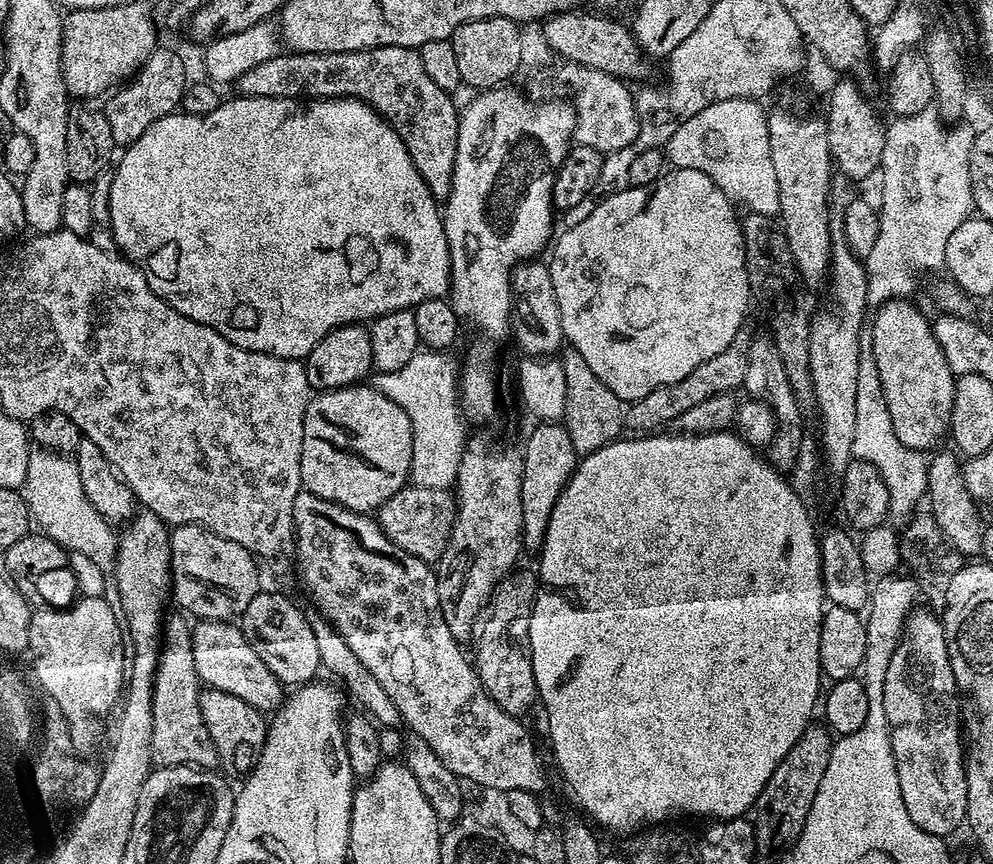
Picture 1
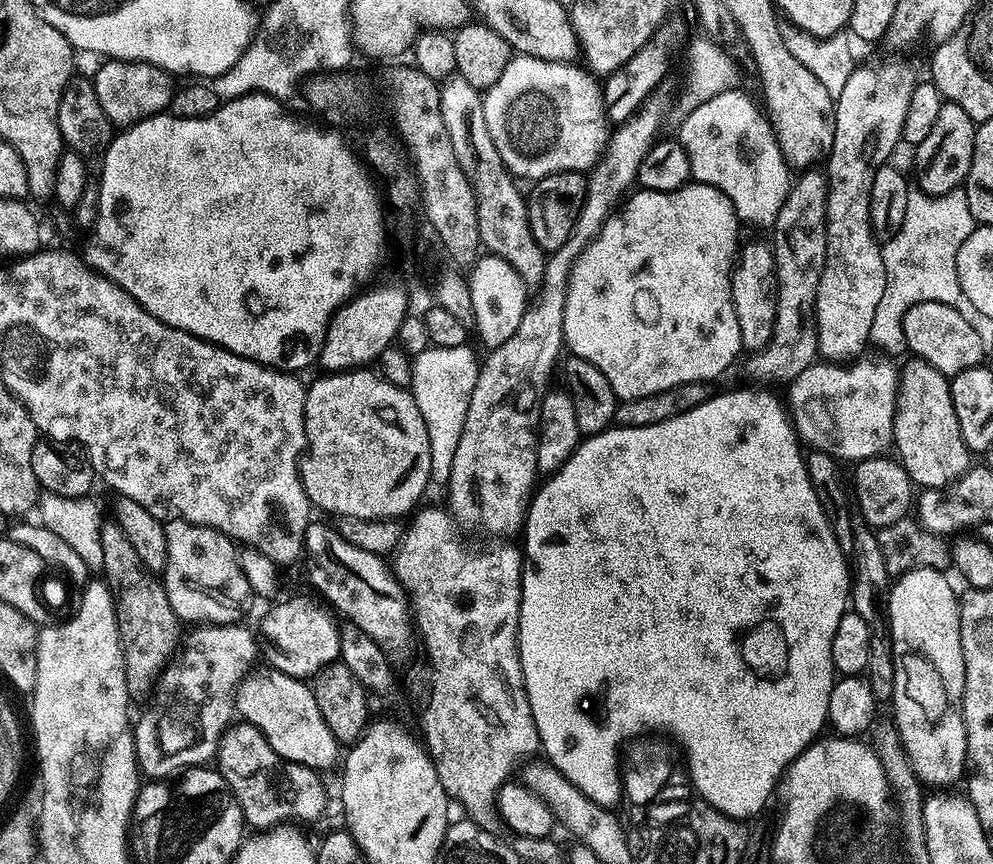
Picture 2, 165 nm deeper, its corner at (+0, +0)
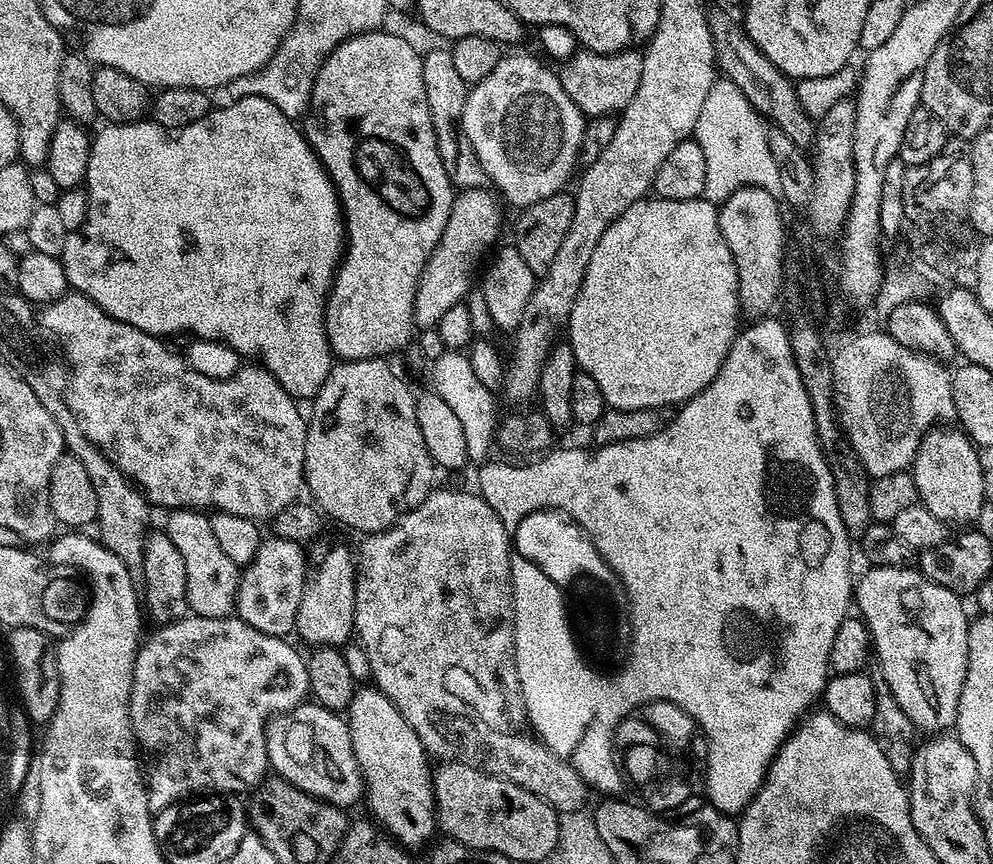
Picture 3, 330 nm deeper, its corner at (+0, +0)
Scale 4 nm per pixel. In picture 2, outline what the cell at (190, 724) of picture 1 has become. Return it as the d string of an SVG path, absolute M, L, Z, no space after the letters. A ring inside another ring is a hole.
M115 522L103 523L100 533L102 534L102 552L104 554L102 576L108 587L114 590L116 597L118 634L124 655L124 673L126 674L128 695L133 701L144 700L151 694L152 687L154 687L154 692L162 673L169 667L170 661L177 655L178 649L181 647L182 632L180 636L180 627L182 627L182 621L179 616L174 614L174 606L170 606L170 598L166 598L163 579L143 564L142 558L138 556L138 552L130 544L130 539L126 538L126 534L118 524Z

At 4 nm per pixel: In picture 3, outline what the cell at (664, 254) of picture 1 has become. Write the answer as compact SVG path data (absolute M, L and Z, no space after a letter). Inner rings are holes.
M645 198L628 207L608 227L606 234L602 234L602 238L598 238L598 246L594 246L590 266L586 266L584 281L578 290L574 310L566 325L566 340L574 350L574 358L579 371L590 374L590 378L594 378L594 382L598 382L598 390L602 390L602 398L607 407L618 410L672 408L683 405L699 392L704 391L708 384L714 382L722 362L728 357L730 346L736 341L738 329L741 327L740 320L742 321L742 313L738 298L738 274L734 266L734 258L730 254L730 246L726 246L720 233L720 213L717 205L703 198L699 200Z

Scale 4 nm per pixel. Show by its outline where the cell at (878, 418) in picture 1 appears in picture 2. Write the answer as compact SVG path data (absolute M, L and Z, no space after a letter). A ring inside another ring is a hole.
M963 187L940 195L932 195L921 190L909 191L906 198L906 218L902 218L902 226L882 248L886 266L886 290L882 290L882 299L878 302L878 310L874 313L874 322L870 322L870 344L873 349L876 347L882 352L880 354L887 354L889 357L900 351L903 353L907 349L904 316L914 306L922 302L942 302L953 306L961 303L956 259L962 242L966 242L966 238L975 227L977 222L970 214L968 194Z

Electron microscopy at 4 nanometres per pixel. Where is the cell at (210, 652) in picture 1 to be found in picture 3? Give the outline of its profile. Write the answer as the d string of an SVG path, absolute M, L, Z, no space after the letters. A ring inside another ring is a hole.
M305 702L269 719L266 750L271 771L298 789L343 810L361 803L365 795L364 775L354 754L352 732L343 715L315 702Z

